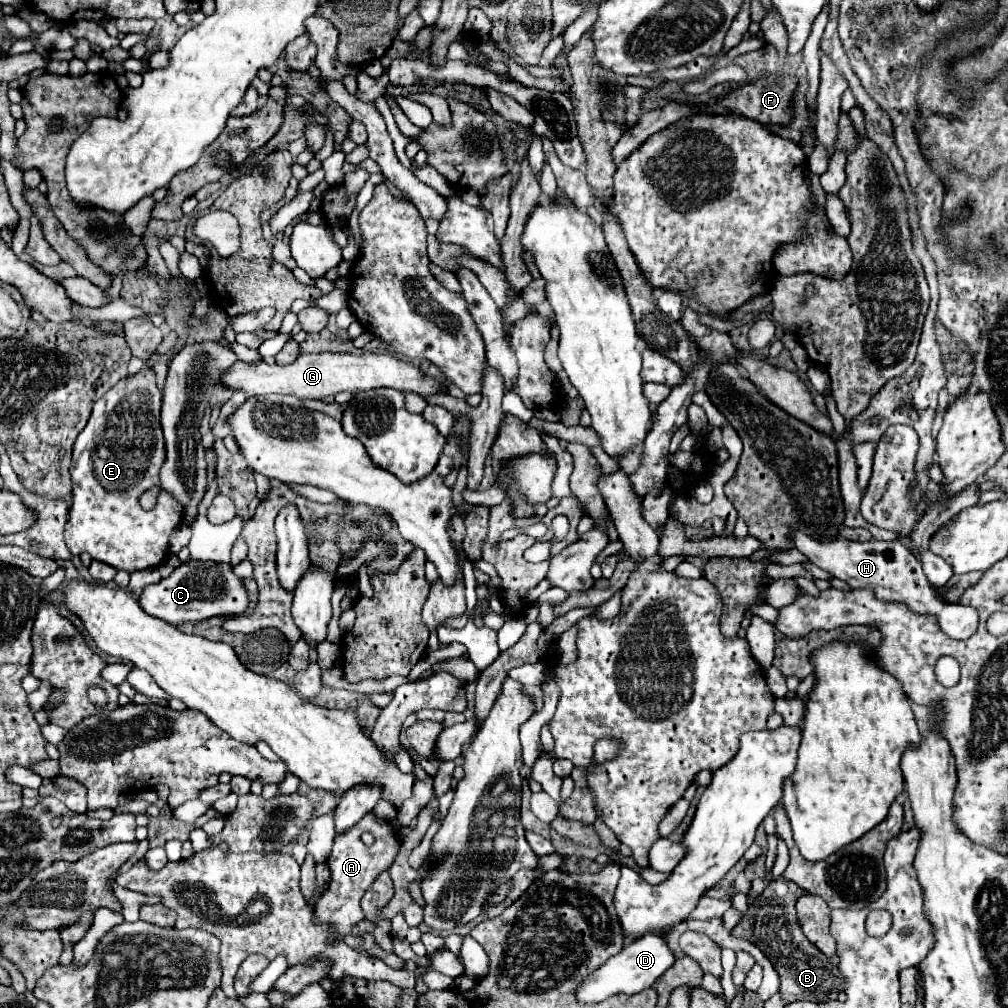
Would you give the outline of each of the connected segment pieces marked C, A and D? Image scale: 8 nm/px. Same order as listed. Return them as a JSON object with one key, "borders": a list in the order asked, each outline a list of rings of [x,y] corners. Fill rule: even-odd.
{"borders":[[[[183,563],[177,567],[167,579],[161,579],[155,585],[143,589],[139,603],[145,613],[165,619],[167,623],[181,625],[187,621],[203,621],[209,617],[225,617],[225,615],[241,615],[249,607],[247,591],[243,589],[239,577],[231,571],[227,563],[215,563],[211,567],[203,567],[205,563]]],[[[371,813],[361,819],[353,829],[349,829],[345,835],[337,835],[333,843],[333,851],[329,855],[329,867],[331,867],[331,885],[329,891],[317,901],[315,907],[315,923],[331,923],[331,935],[345,937],[351,933],[351,929],[363,919],[361,911],[361,897],[365,891],[375,883],[379,873],[387,871],[391,863],[395,861],[399,851],[399,841],[393,831],[393,827],[385,821],[377,821]],[[371,833],[373,835],[373,845],[365,845],[361,835]]],[[[657,933],[641,935],[633,939],[633,943],[627,943],[621,953],[617,953],[607,963],[603,963],[597,971],[593,971],[593,975],[589,975],[589,979],[585,979],[585,983],[581,983],[581,987],[577,989],[577,999],[581,999],[581,1003],[599,1003],[617,993],[633,995],[637,991],[649,989],[669,967],[673,967],[675,961],[677,959],[663,935]]]]}

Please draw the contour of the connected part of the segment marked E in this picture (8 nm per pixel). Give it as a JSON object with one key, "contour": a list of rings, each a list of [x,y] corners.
{"contour":[[[151,367],[119,381],[93,405],[89,423],[79,433],[73,445],[73,505],[69,511],[69,521],[65,525],[65,543],[73,555],[89,553],[95,561],[133,573],[159,567],[169,553],[169,537],[179,527],[181,507],[177,507],[177,503],[173,503],[173,499],[169,499],[169,495],[165,495],[165,491],[161,489],[155,509],[147,511],[139,505],[139,497],[145,491],[159,487],[159,467],[161,459],[165,459],[165,441],[159,427],[159,409],[161,393],[157,389],[155,371]]]}

